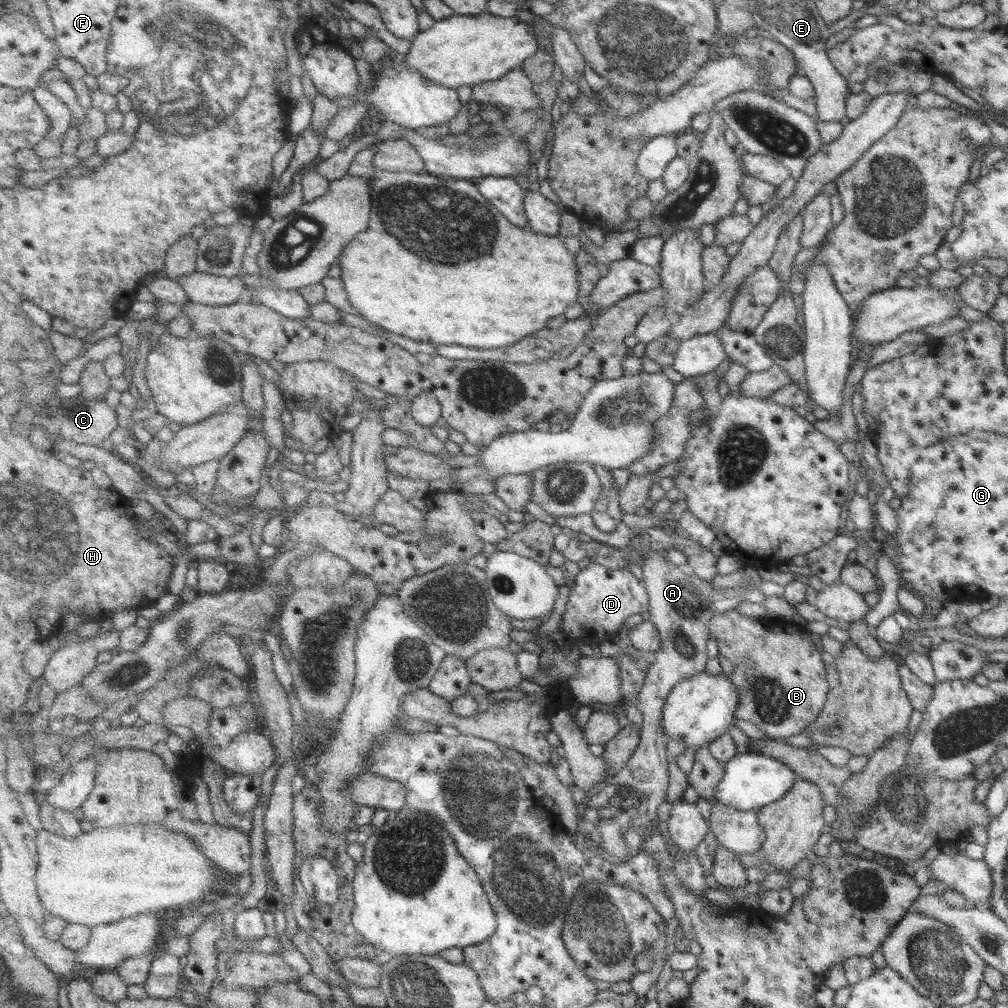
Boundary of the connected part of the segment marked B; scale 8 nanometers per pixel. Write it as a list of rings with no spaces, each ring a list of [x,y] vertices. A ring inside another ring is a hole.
[[[716,608],[710,624],[710,636],[718,642],[720,662],[724,668],[722,676],[728,676],[739,691],[737,719],[752,722],[758,730],[774,740],[784,740],[806,731],[809,724],[817,720],[831,690],[823,664],[825,655],[811,643],[808,630],[790,628],[792,626],[782,626],[775,619],[764,622],[735,610],[717,612]]]

